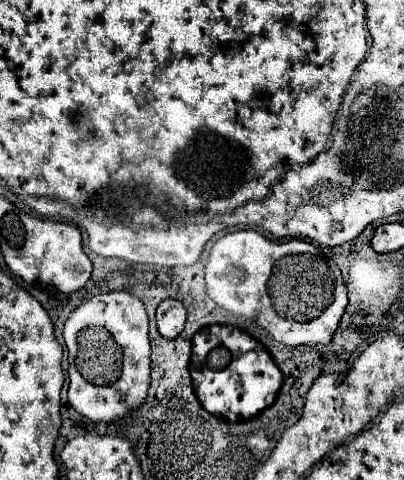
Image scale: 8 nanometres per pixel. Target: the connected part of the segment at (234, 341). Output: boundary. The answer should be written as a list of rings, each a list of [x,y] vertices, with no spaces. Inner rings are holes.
[[[210,325],[206,329],[200,329],[194,335],[190,375],[194,381],[196,397],[200,399],[202,407],[208,413],[222,417],[224,421],[240,421],[240,419],[250,419],[258,415],[262,409],[270,407],[276,401],[278,389],[282,387],[282,371],[276,367],[266,347],[256,339],[248,337],[248,333],[244,333],[242,329],[232,325]],[[218,345],[234,347],[232,363],[222,371],[214,371],[206,367],[208,351]]]

